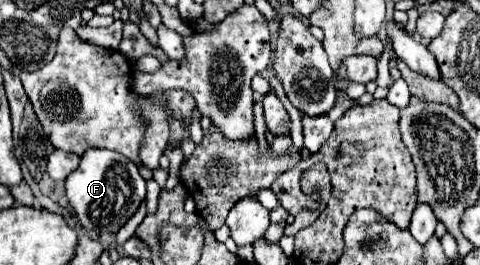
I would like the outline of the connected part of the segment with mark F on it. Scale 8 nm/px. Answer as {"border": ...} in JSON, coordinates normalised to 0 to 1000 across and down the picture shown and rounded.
{"border":[[[188,562],[171,585],[167,630],[138,675],[138,736],[175,864],[242,879],[300,758],[304,683],[288,653],[288,630],[250,577]]]}

